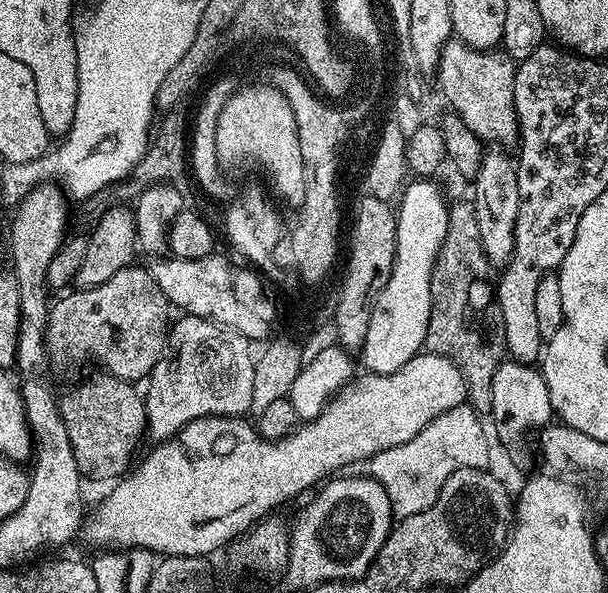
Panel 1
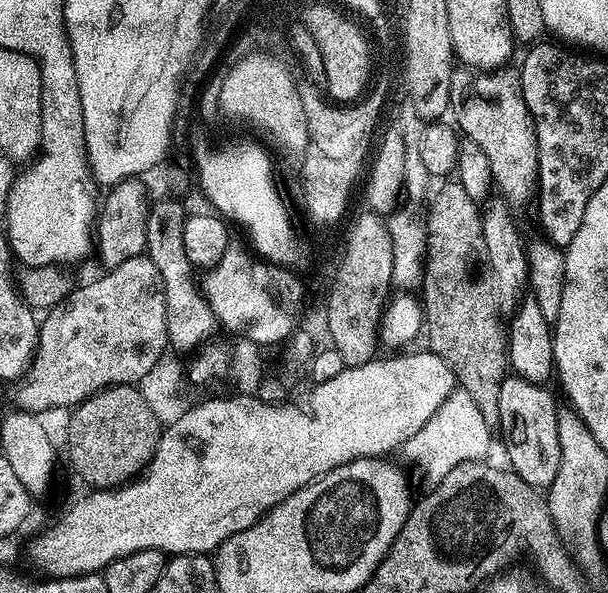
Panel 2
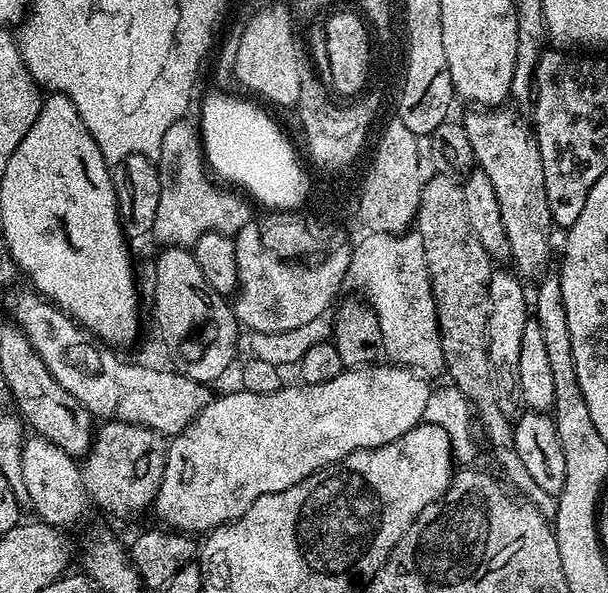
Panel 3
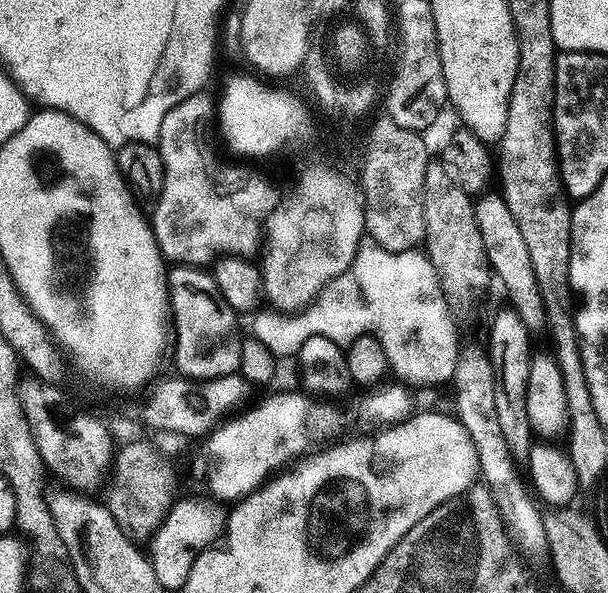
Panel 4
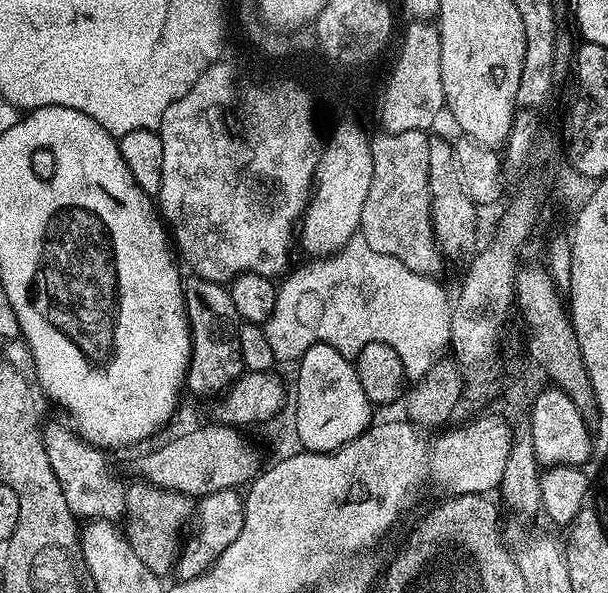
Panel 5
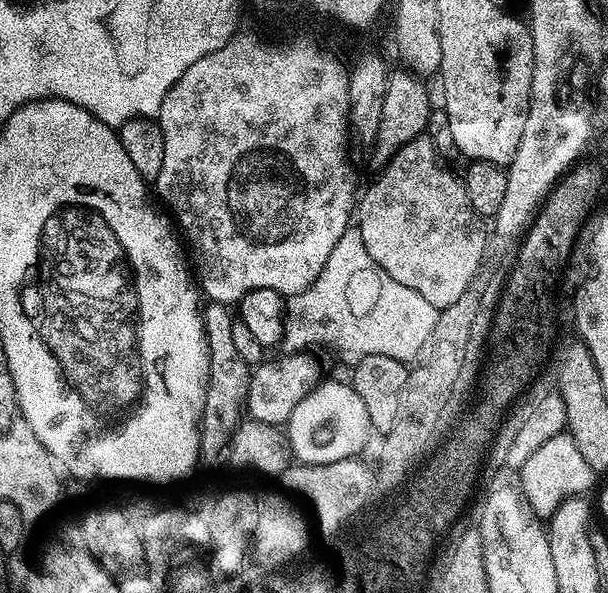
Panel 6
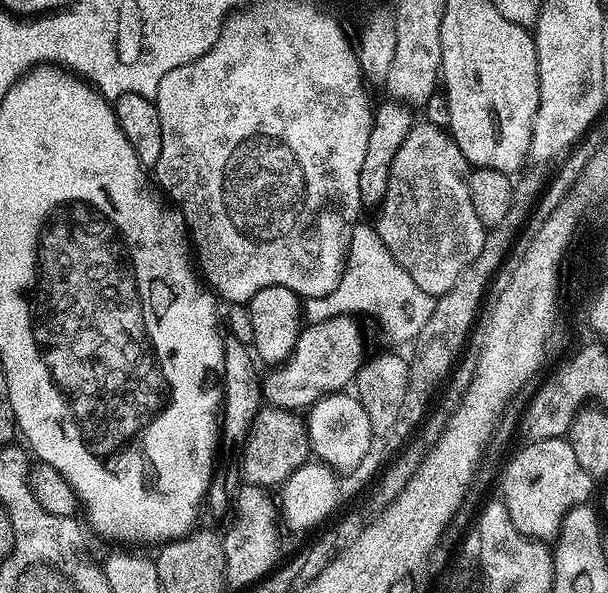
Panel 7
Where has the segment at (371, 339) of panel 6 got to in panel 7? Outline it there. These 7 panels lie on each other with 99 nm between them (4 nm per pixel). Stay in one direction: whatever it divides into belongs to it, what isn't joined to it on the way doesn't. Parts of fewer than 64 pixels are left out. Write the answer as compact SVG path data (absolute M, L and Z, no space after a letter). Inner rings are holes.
M371 223L353 224L348 243L348 255L344 261L344 273L330 294L313 296L305 299L302 312L311 323L317 324L335 316L373 316L380 323L380 328L392 340L415 341L422 326L430 322L436 300L426 290L414 286L414 278L397 266L384 243L378 238ZM309 316L309 317L308 317Z

